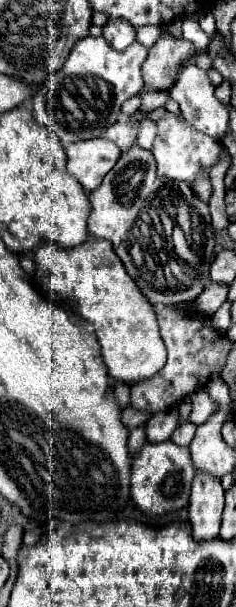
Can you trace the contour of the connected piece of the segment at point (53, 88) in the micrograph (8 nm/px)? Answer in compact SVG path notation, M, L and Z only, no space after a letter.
M103 37L81 39L71 49L63 69L37 87L33 95L35 119L59 137L63 145L101 137L119 119L123 101L141 93L141 65L145 59L147 49L137 41L125 51L115 51Z

